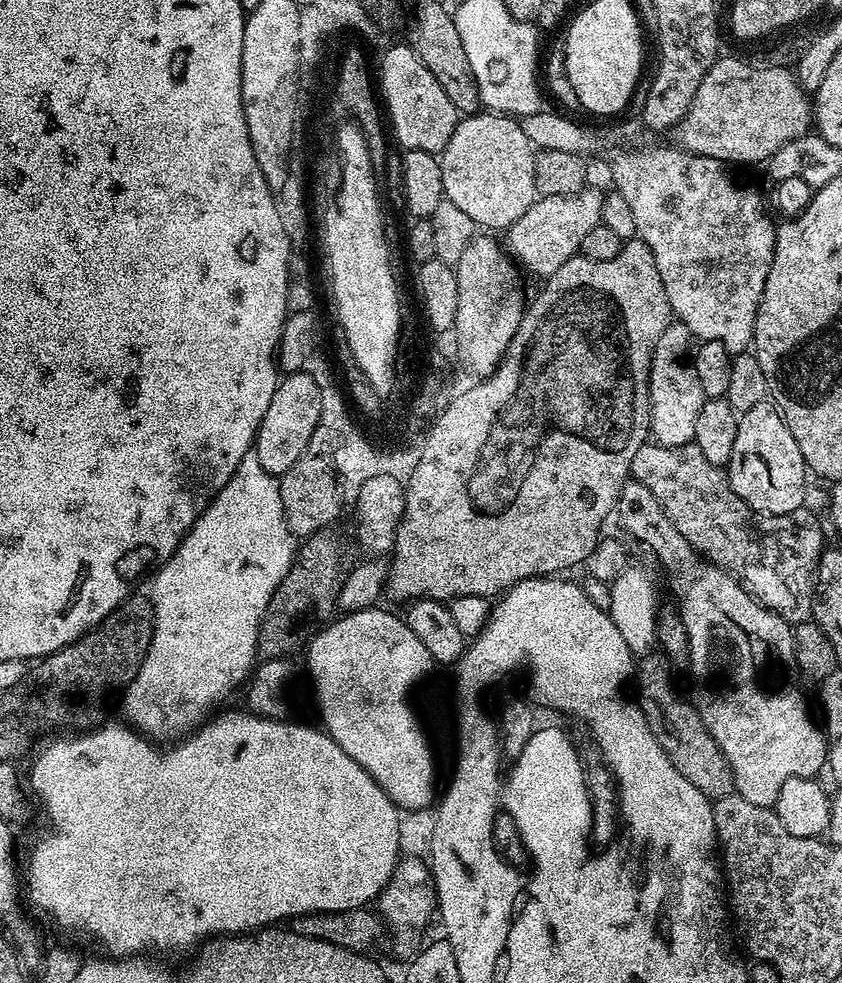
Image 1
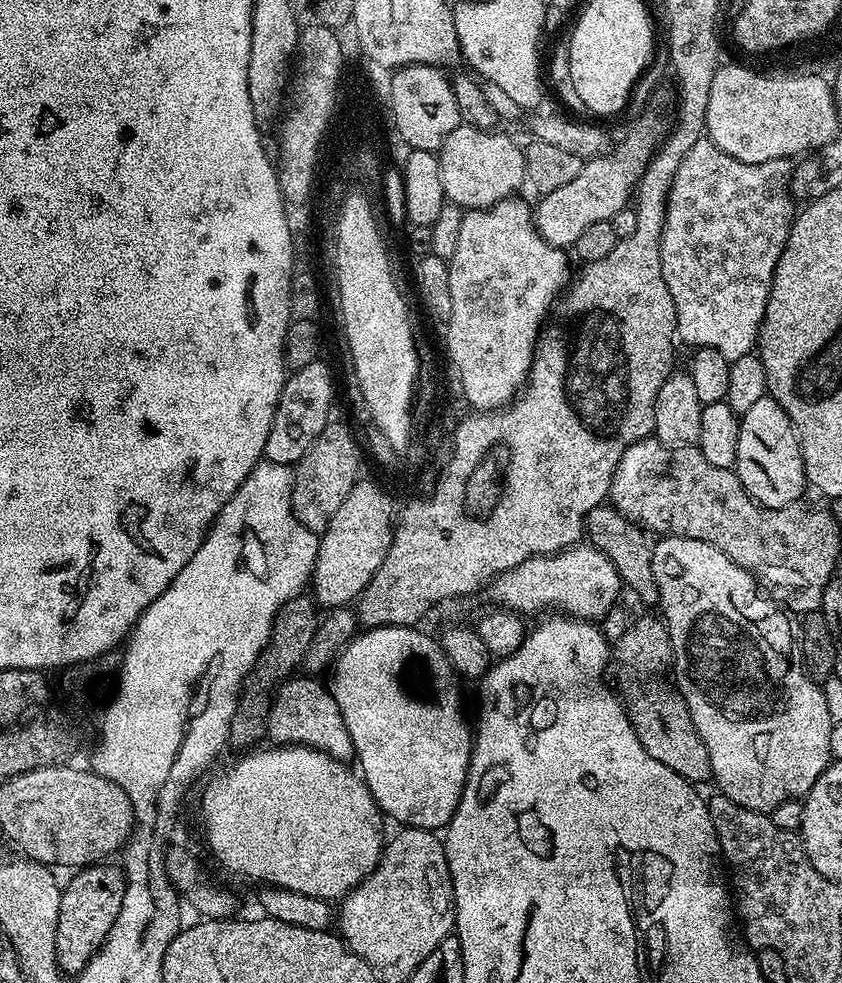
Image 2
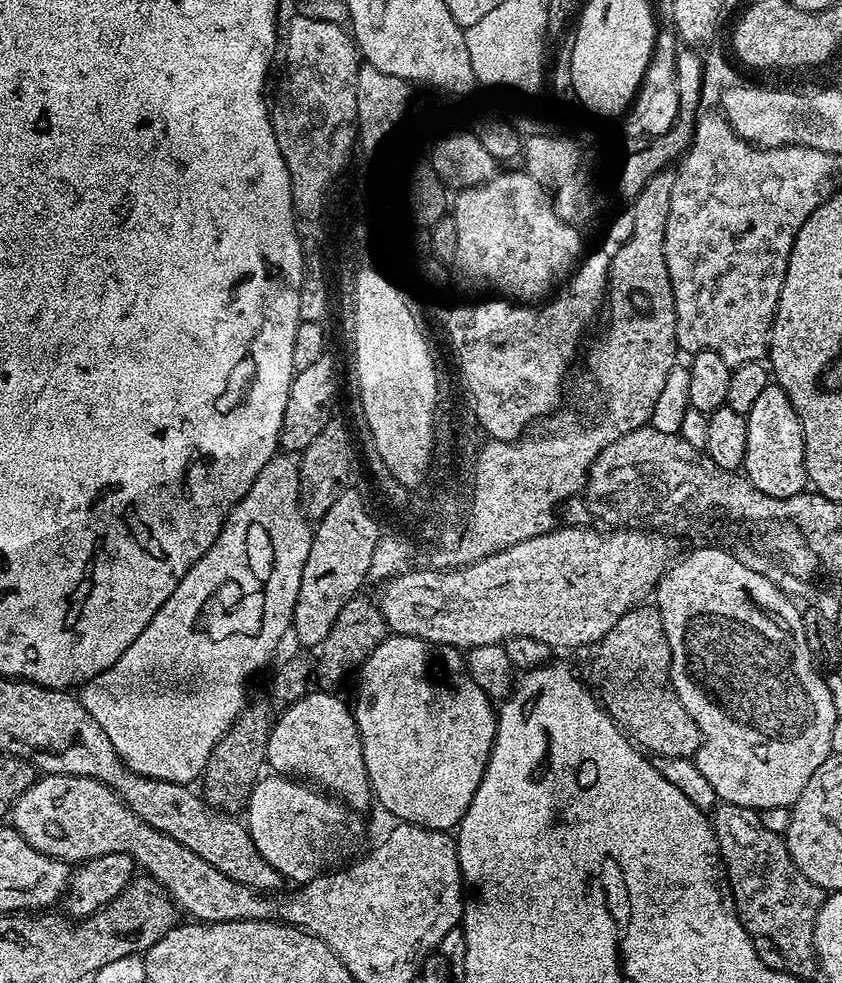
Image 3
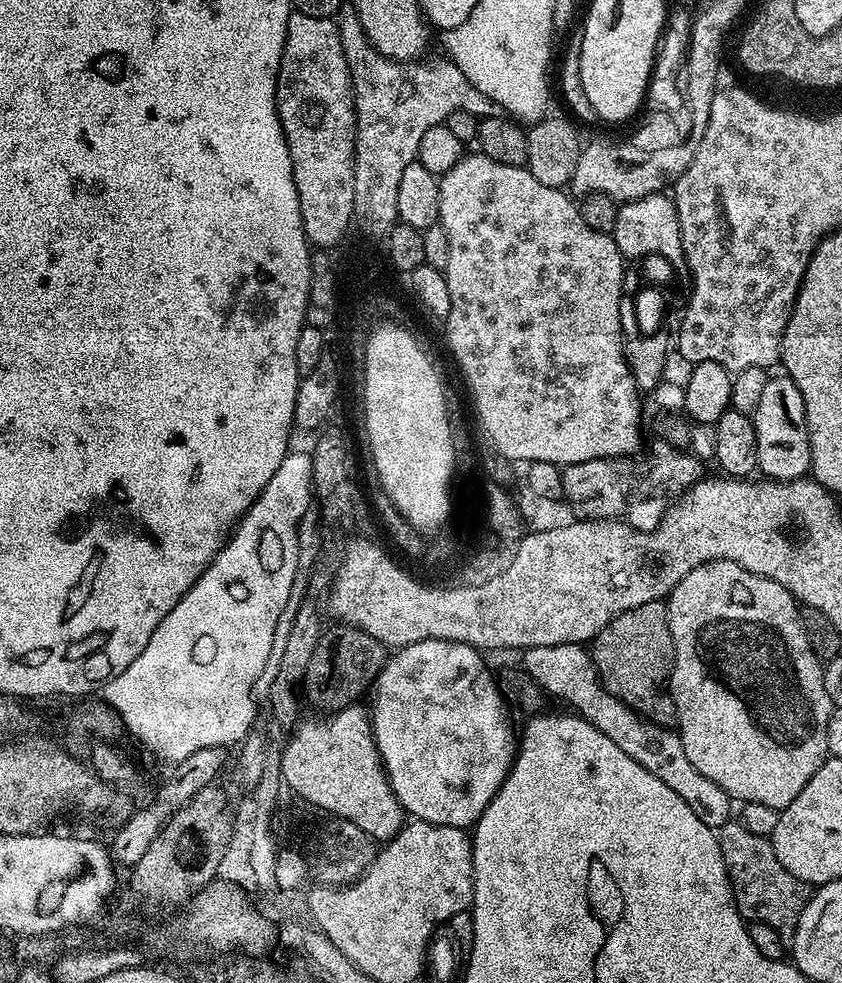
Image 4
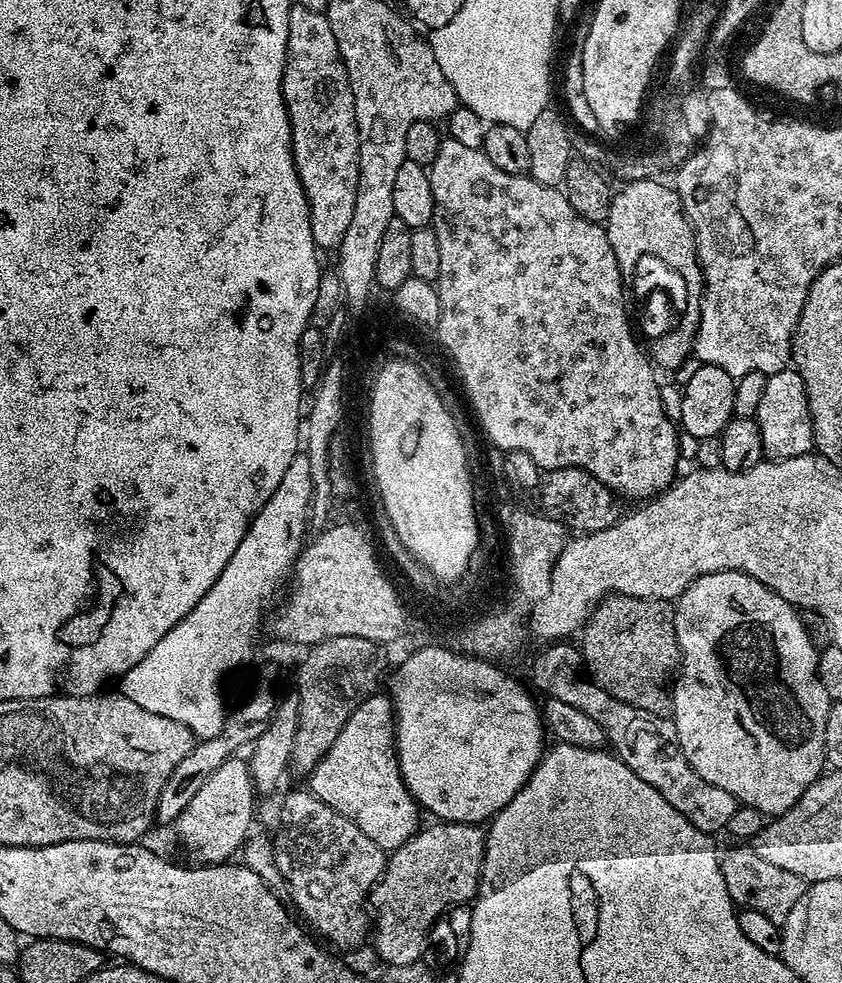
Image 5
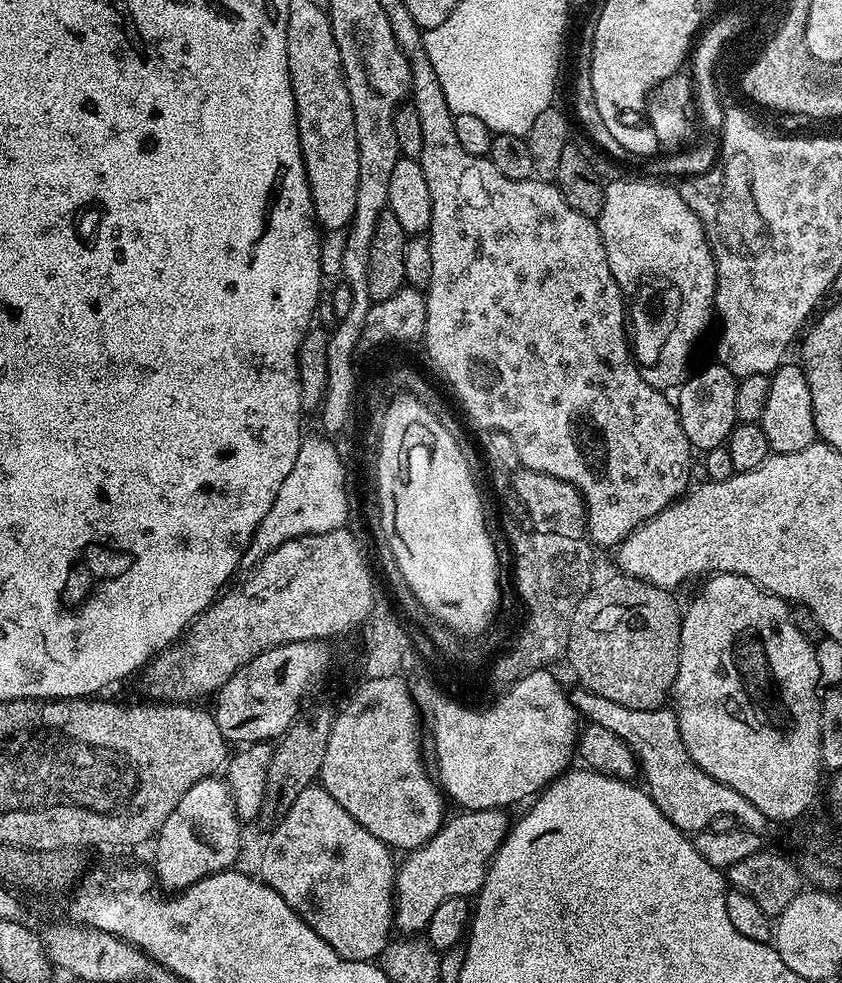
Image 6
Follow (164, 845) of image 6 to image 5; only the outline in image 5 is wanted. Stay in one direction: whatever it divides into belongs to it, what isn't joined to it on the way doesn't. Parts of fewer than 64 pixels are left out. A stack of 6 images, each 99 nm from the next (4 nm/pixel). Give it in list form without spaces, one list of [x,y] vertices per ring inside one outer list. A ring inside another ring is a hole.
[[[238,756],[223,762],[194,794],[190,804],[174,825],[176,836],[182,847],[188,851],[193,865],[223,864],[231,861],[232,856],[243,849],[252,828],[252,796],[254,785],[249,774],[248,763]]]

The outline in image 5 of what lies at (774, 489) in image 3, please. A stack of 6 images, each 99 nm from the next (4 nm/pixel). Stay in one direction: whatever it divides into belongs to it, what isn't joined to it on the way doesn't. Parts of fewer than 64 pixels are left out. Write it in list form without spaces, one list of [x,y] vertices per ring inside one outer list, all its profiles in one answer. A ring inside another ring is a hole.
[[[786,367],[768,377],[766,391],[762,394],[762,402],[758,406],[754,419],[758,430],[762,430],[762,446],[767,459],[785,460],[786,458],[798,458],[799,456],[807,456],[813,451],[812,419],[808,409],[806,386],[802,386],[802,378],[797,374],[795,367]]]

